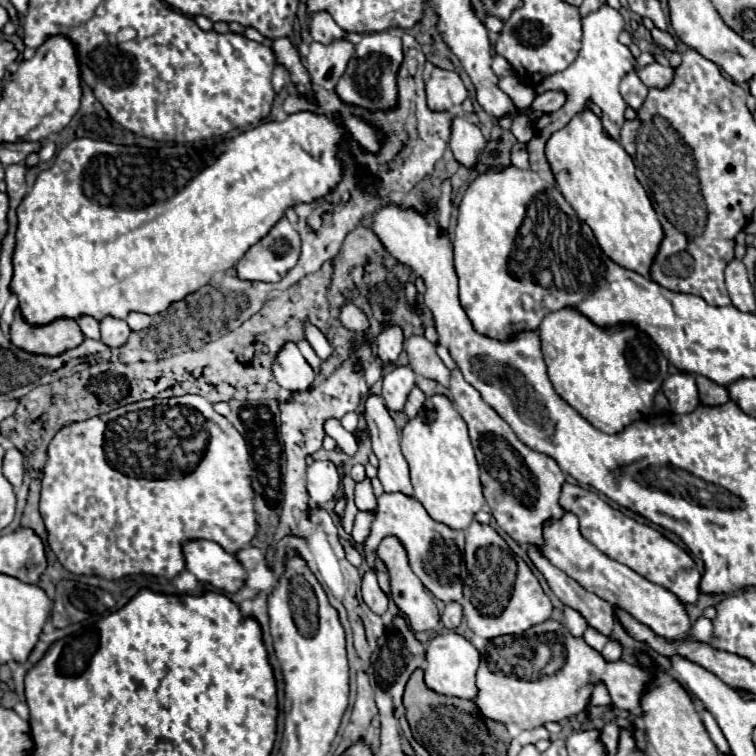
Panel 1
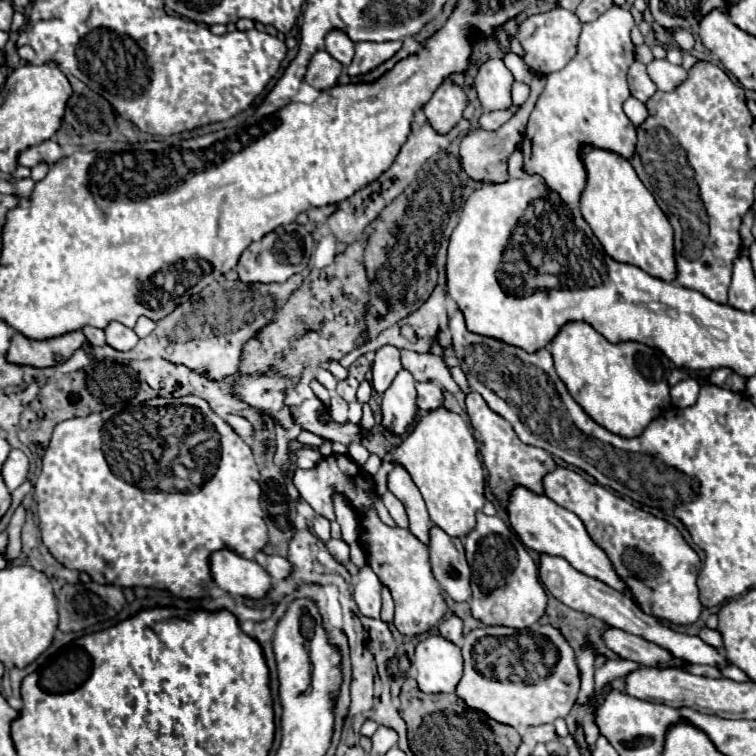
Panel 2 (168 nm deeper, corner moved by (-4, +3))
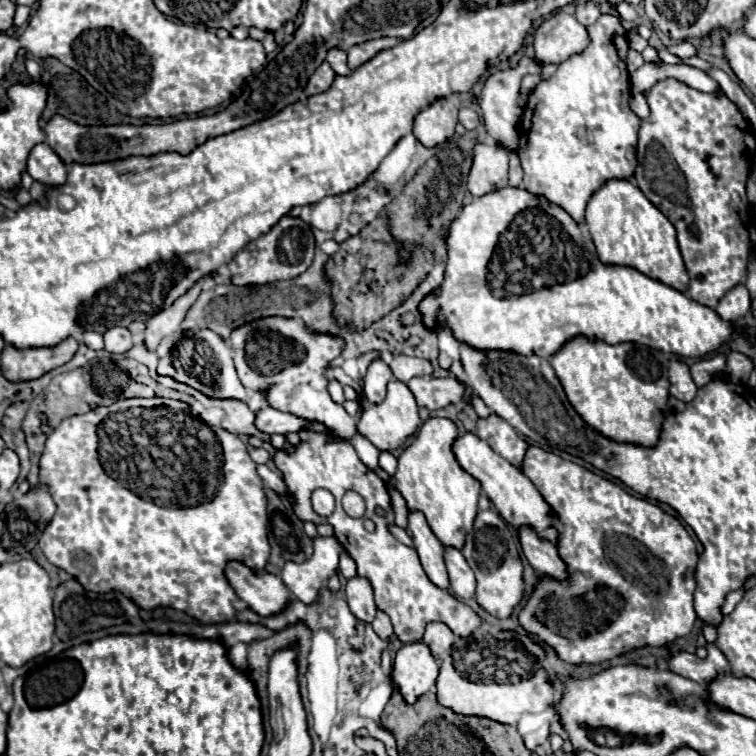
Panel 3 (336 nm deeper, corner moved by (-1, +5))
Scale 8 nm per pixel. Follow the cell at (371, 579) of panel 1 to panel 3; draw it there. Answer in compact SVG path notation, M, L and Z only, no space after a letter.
M362 576L350 578L346 584L346 602L358 620L364 620L364 622L374 620L374 614L378 608L374 604L374 592L372 592L370 580Z

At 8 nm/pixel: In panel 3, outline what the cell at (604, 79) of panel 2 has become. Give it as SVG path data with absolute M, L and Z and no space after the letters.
M602 14L596 24L588 26L590 44L584 52L570 56L558 66L552 78L542 80L528 98L522 114L518 156L524 170L524 188L532 194L546 196L564 208L578 224L584 224L584 208L592 192L610 178L630 178L636 170L636 132L640 118L630 110L630 76L626 70L628 38L622 22L614 14Z

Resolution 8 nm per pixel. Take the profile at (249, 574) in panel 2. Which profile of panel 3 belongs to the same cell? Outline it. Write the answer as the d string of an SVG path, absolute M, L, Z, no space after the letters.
M228 562L224 574L234 588L236 596L244 600L256 614L270 616L280 612L290 600L290 590L284 586L282 578L270 572L252 572L242 562Z

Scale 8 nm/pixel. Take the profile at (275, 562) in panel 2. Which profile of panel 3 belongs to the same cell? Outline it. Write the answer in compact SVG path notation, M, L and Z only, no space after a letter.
M318 536L314 556L302 564L286 562L280 576L298 600L310 604L316 600L320 588L328 582L328 578L338 570L338 556L342 550L342 544L338 544L334 536Z

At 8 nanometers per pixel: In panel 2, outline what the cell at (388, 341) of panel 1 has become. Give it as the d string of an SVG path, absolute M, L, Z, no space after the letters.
M383 346L377 350L375 354L375 362L373 362L373 378L371 378L371 386L377 394L383 394L395 374L401 370L401 360L399 360L399 350L395 346Z

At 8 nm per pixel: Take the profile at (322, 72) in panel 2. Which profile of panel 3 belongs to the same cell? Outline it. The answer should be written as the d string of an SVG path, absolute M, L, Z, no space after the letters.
M322 62L322 64L316 68L316 72L310 76L310 80L308 80L306 88L304 88L306 96L320 94L320 92L328 90L328 88L330 88L330 84L332 84L332 80L334 80L334 76L336 76L336 74L334 74L334 70L330 68L330 64Z

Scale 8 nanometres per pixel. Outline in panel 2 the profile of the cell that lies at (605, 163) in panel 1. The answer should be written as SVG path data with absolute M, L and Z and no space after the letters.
M593 146L583 148L587 186L581 196L581 214L601 242L603 250L617 262L639 266L647 274L673 282L677 276L673 228L657 206L651 192L637 178L629 160Z

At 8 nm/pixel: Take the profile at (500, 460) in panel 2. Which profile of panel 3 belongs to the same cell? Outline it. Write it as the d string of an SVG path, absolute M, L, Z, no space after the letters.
M490 414L486 418L478 418L476 436L486 440L494 452L498 452L504 460L510 460L518 470L522 470L524 454L528 452L528 442L500 416Z

